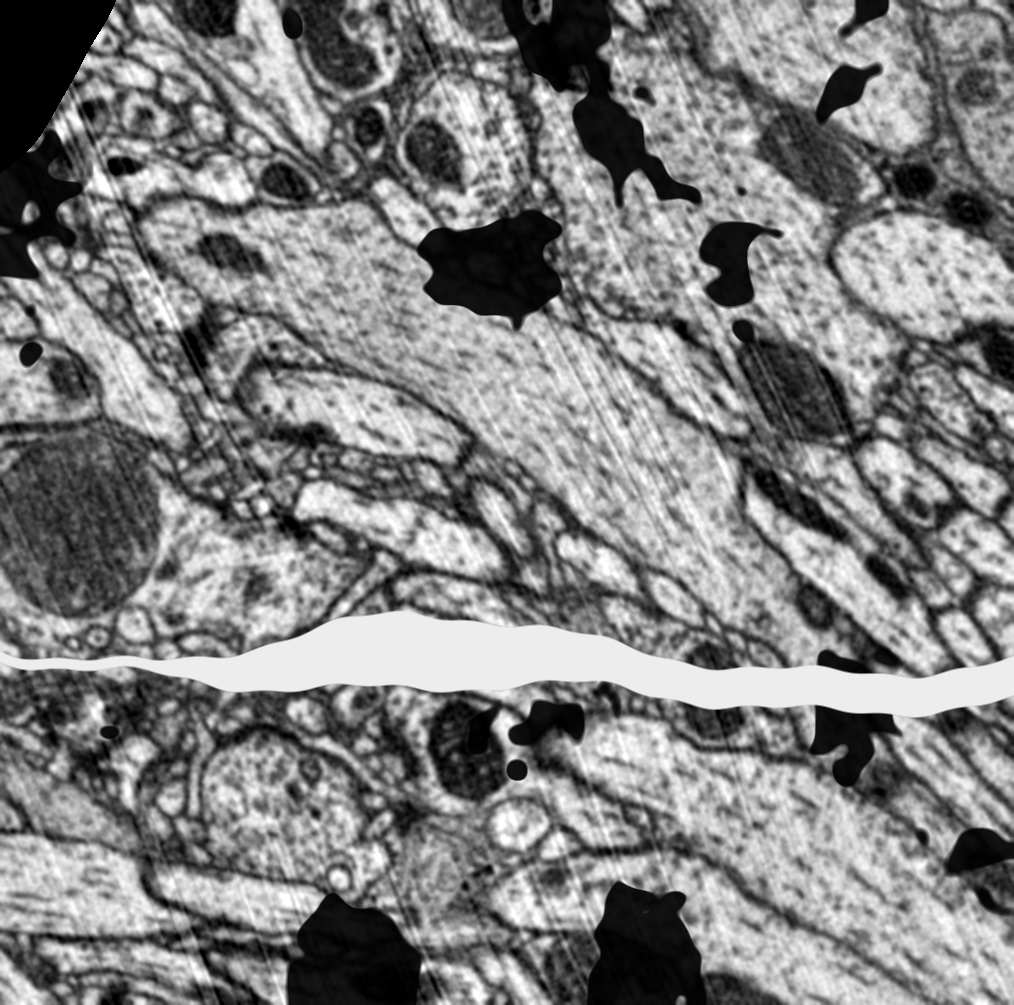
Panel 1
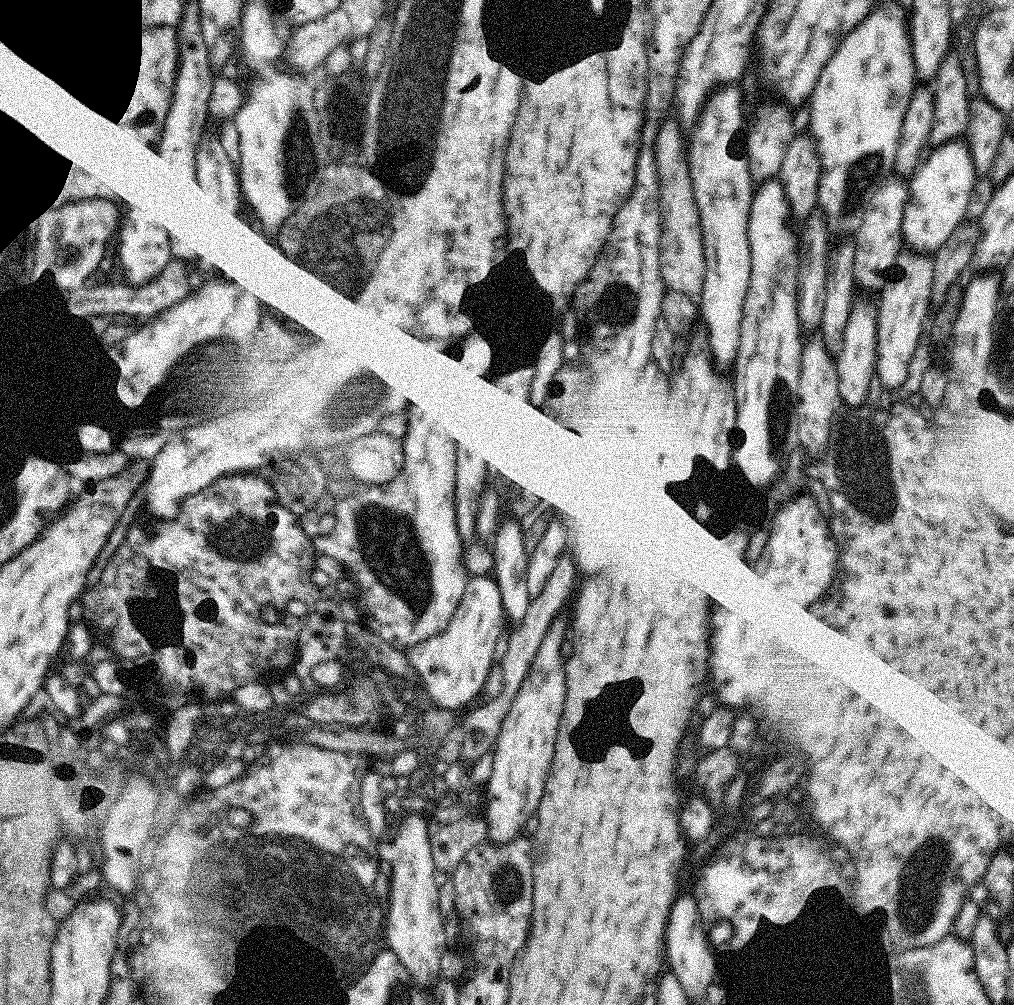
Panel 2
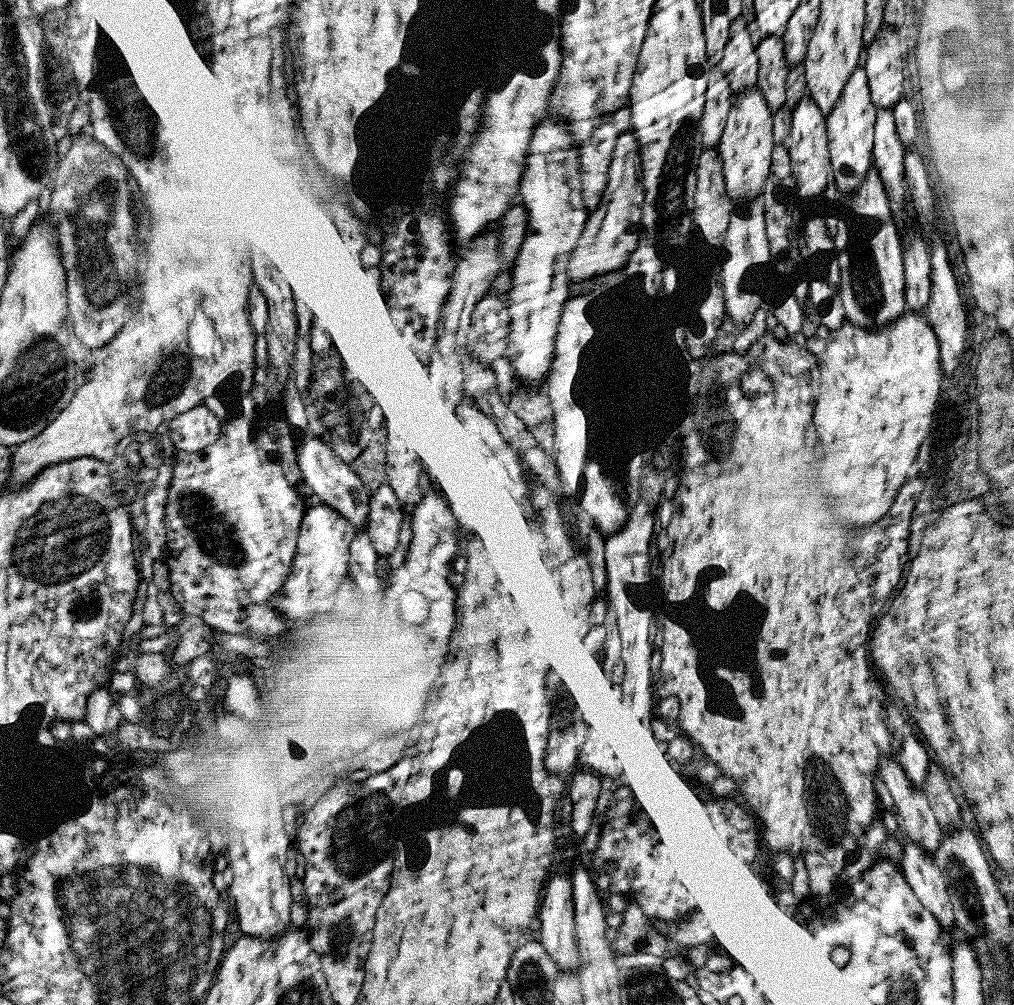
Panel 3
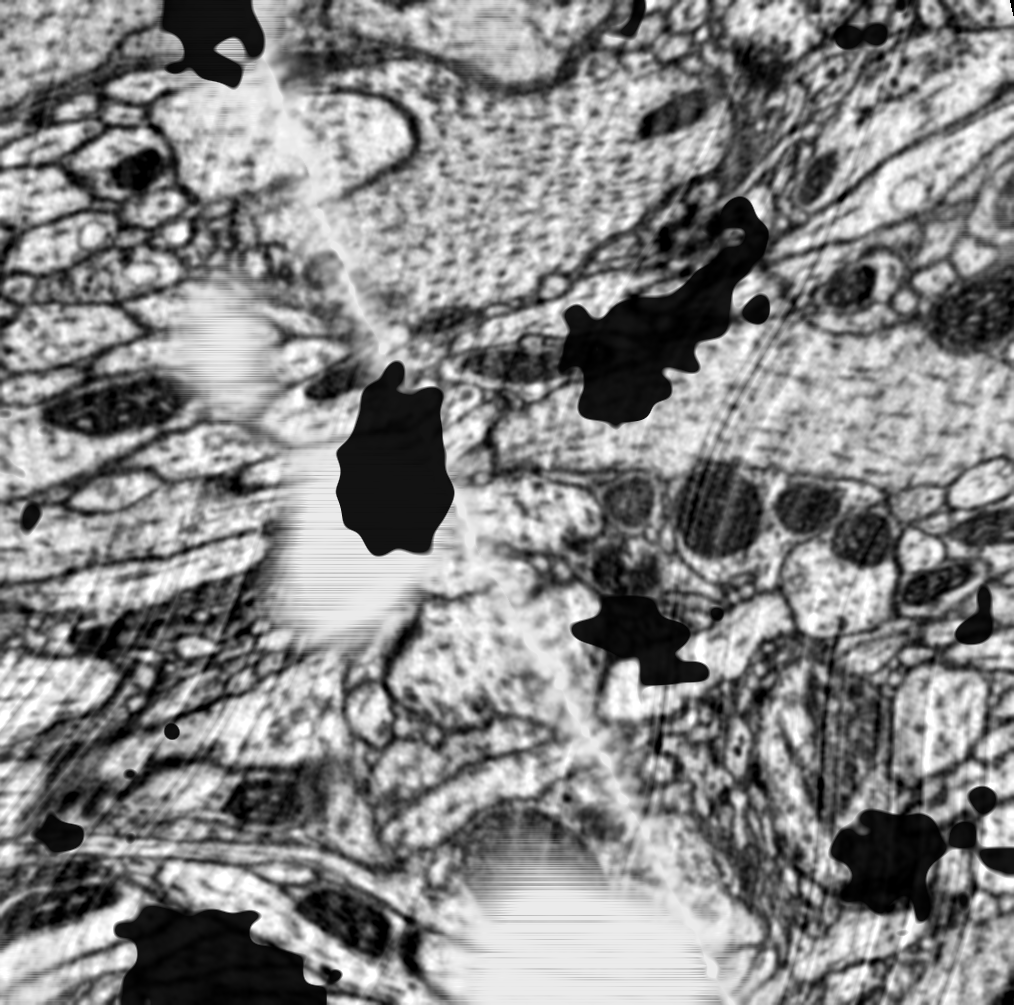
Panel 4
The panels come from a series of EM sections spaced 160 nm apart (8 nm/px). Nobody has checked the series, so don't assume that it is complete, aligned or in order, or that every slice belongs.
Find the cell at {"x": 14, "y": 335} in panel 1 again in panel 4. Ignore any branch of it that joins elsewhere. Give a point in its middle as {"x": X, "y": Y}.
{"x": 918, "y": 553}

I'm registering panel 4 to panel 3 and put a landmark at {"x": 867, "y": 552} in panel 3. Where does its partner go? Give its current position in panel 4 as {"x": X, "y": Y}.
{"x": 381, "y": 110}

